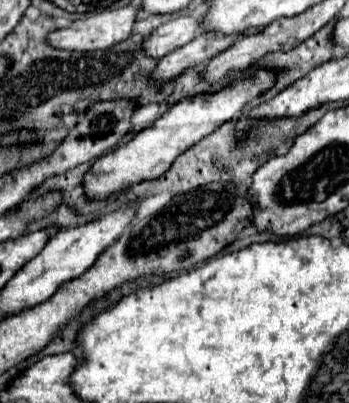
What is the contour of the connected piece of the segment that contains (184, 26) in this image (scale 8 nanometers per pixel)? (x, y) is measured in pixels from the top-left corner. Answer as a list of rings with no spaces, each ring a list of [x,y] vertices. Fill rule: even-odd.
[[[183,16],[177,20],[171,20],[159,28],[155,28],[149,36],[143,38],[141,50],[145,56],[161,60],[169,52],[185,46],[193,36],[201,30],[199,18],[193,20],[193,16]]]

